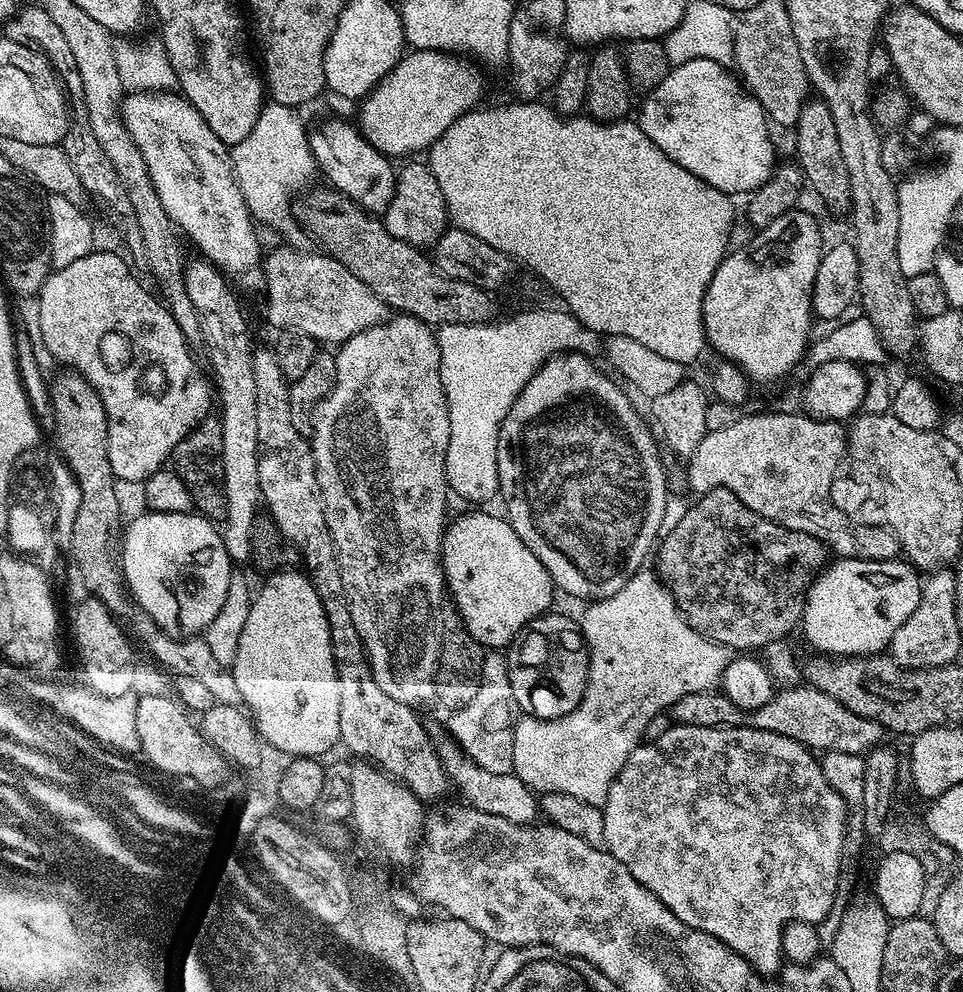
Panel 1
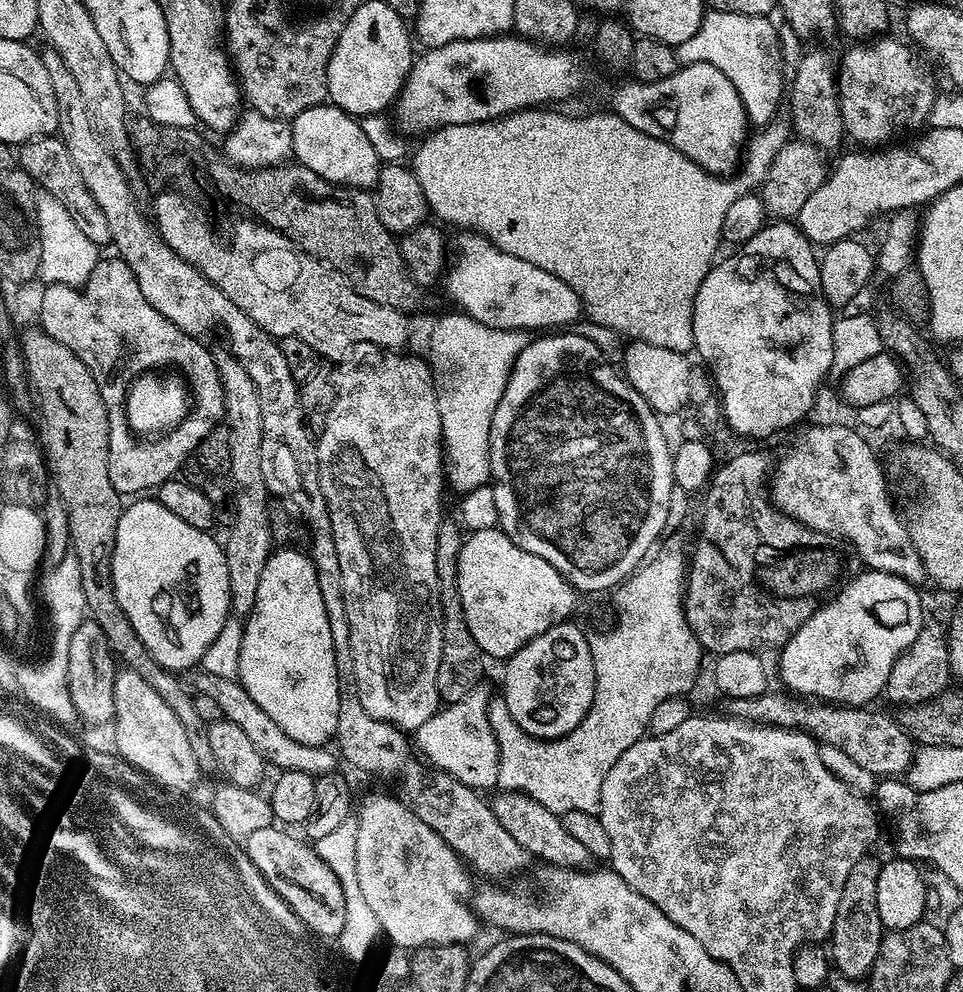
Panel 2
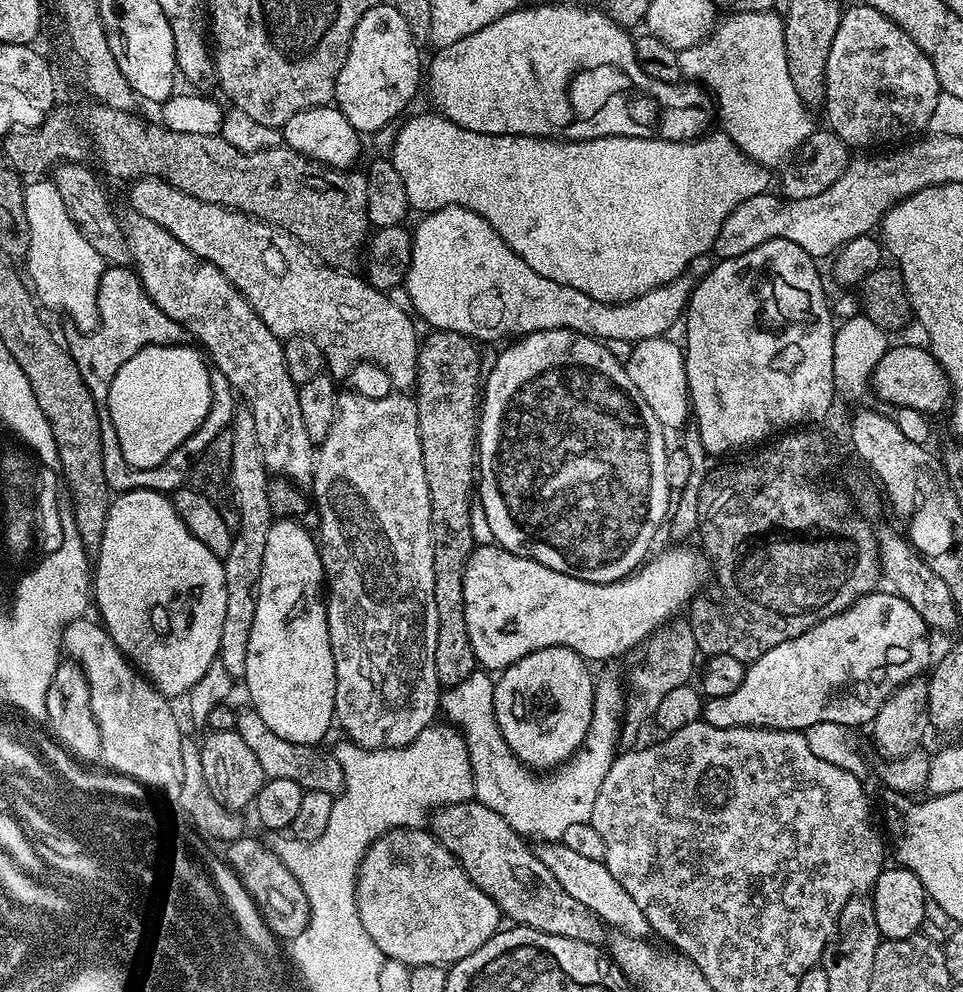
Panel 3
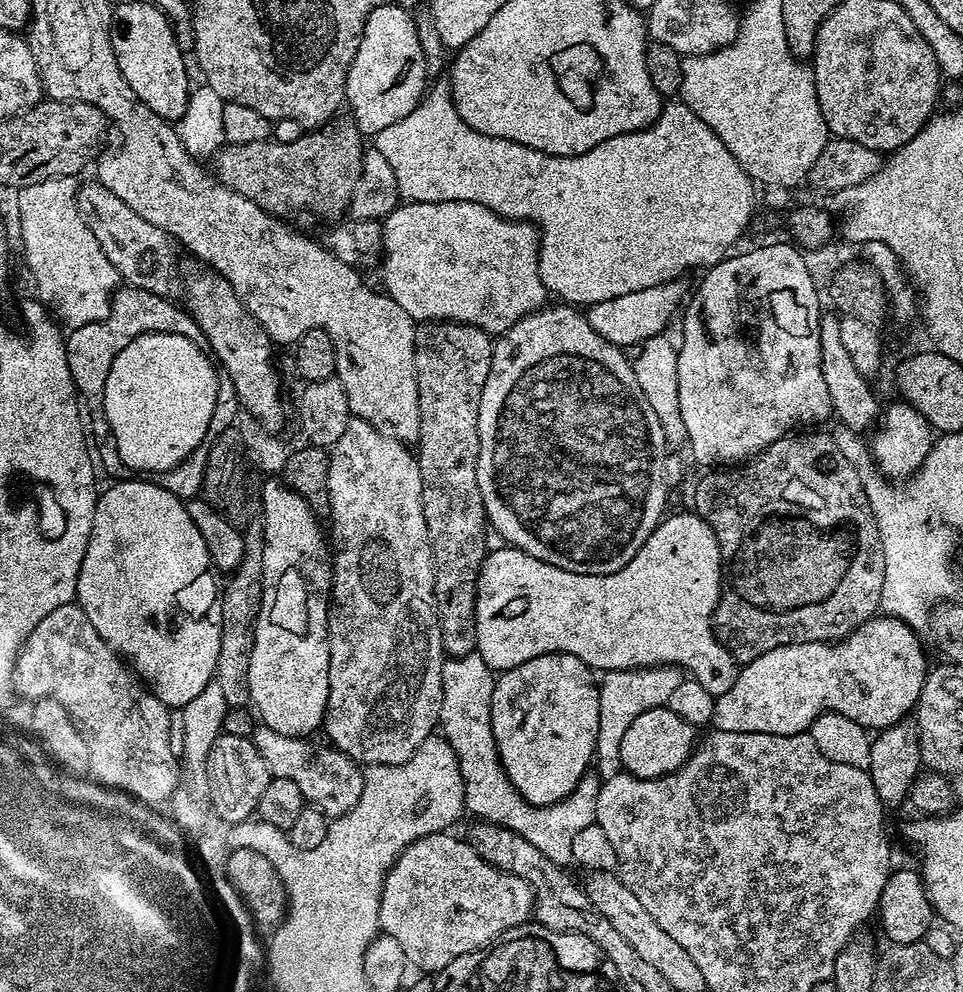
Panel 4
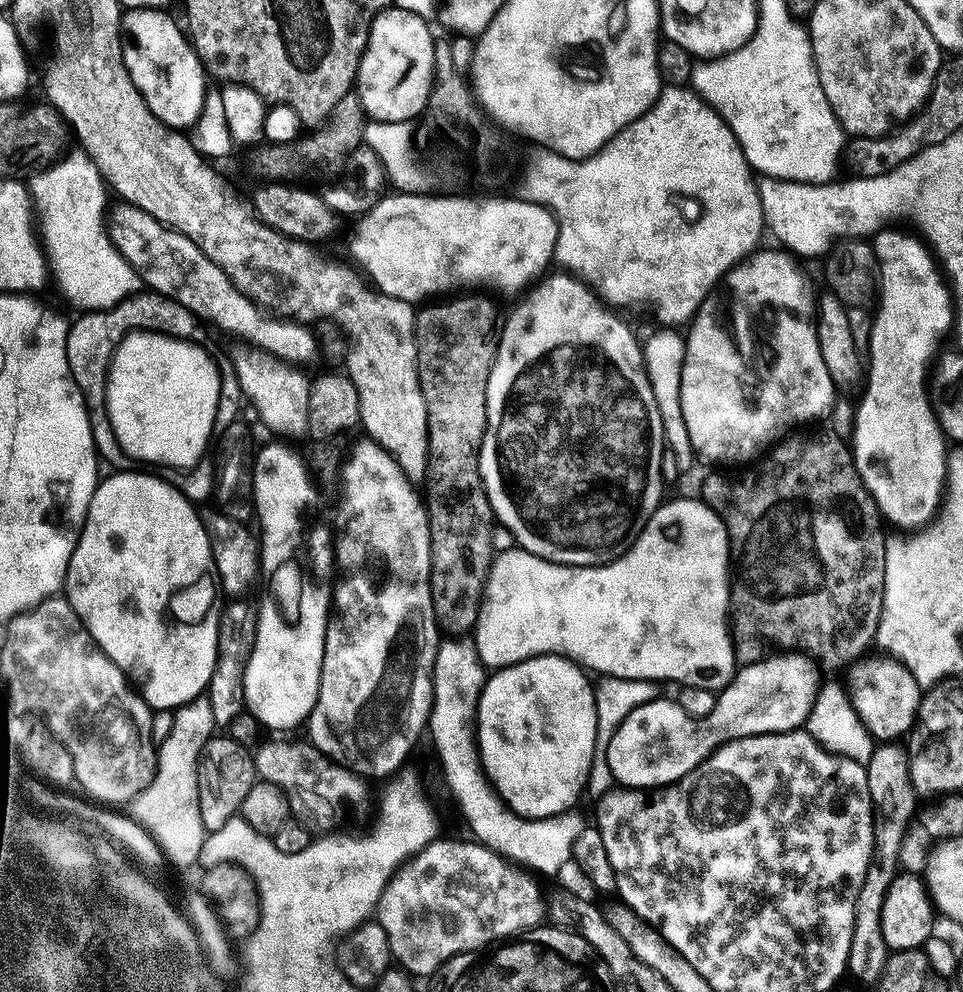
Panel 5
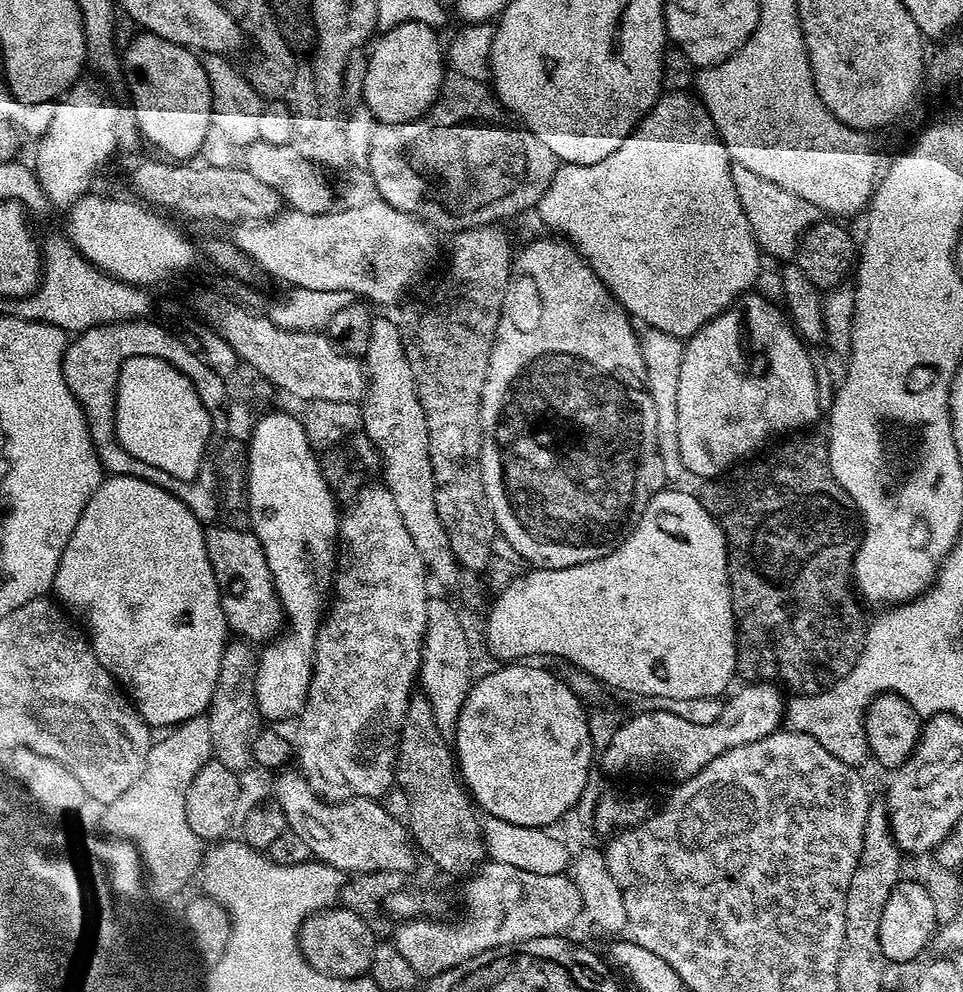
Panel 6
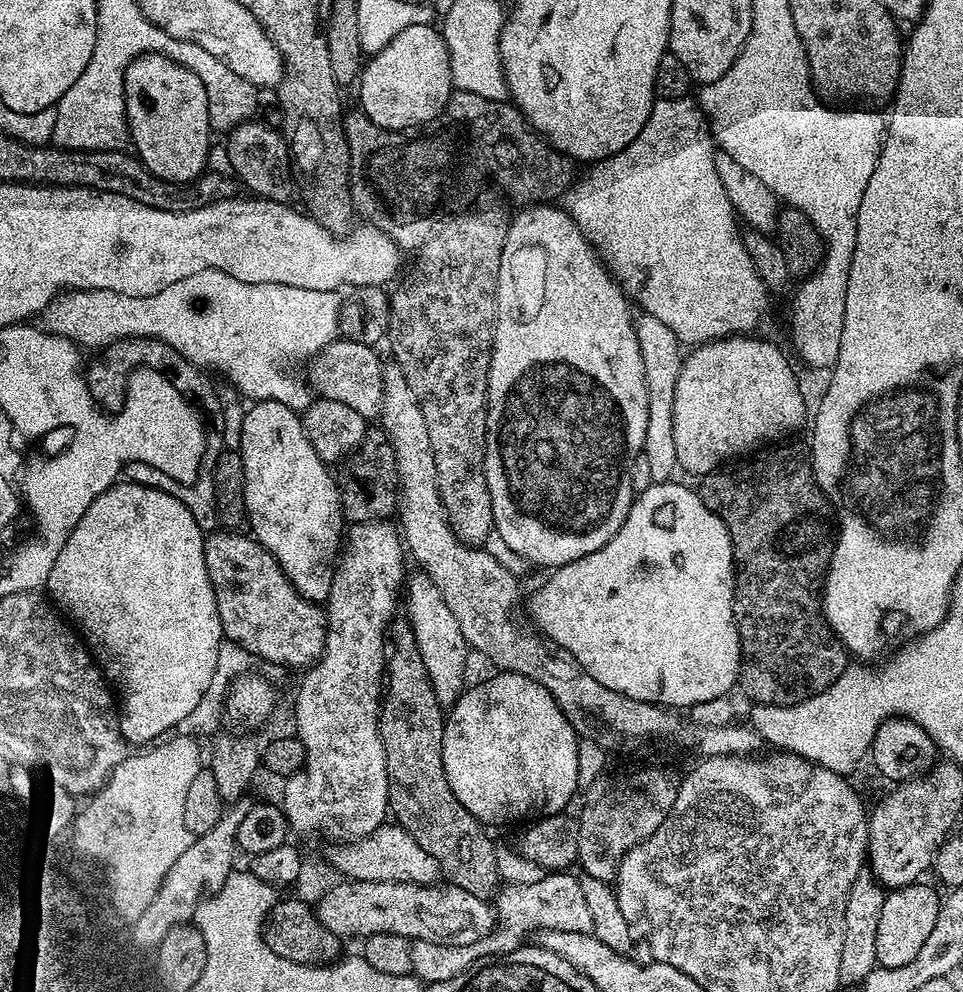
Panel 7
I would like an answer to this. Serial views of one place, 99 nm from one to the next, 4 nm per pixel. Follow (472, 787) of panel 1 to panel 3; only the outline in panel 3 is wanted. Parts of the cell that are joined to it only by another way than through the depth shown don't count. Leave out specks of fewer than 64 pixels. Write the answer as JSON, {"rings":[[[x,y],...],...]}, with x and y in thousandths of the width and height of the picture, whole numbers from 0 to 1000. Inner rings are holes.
{"rings":[[[569,849],[564,854],[566,855],[560,856],[559,862],[567,869],[567,873],[571,873],[571,877],[575,877],[575,885],[584,889],[584,897],[600,905],[604,913],[619,920],[624,927],[645,935],[645,941],[661,946],[674,943],[675,932],[671,921],[665,916],[663,909],[658,909],[658,905],[648,896],[646,889],[642,889],[642,885],[633,879],[628,868],[609,865],[585,849]]]}

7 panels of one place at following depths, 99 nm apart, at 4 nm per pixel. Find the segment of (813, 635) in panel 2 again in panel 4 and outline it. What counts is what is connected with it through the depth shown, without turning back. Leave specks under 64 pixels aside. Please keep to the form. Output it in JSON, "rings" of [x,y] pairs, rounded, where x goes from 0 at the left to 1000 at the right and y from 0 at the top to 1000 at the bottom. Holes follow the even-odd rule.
{"rings":[[[910,619],[904,625],[898,625],[897,628],[889,630],[880,641],[869,644],[867,647],[859,645],[846,645],[845,647],[833,647],[832,649],[817,649],[808,651],[787,663],[783,663],[779,668],[772,670],[758,696],[754,700],[742,703],[742,714],[739,725],[742,733],[750,738],[790,738],[791,740],[808,740],[809,742],[830,742],[838,739],[843,733],[843,729],[848,726],[856,718],[869,718],[879,724],[883,724],[888,730],[894,730],[898,736],[917,736],[940,725],[952,713],[955,697],[960,695],[960,682],[966,676],[966,668],[960,662],[960,653],[955,650],[955,645],[951,642],[951,637],[944,626],[929,620],[916,621]]]}

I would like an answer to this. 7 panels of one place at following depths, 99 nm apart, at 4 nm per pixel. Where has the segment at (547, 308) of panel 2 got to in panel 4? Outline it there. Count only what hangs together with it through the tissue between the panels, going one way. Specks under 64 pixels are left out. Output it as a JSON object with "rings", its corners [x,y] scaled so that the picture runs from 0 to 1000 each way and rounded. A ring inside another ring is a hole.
{"rings":[[[451,204],[450,206],[416,205],[406,216],[400,218],[399,228],[399,286],[402,297],[406,298],[422,317],[426,317],[432,325],[460,325],[469,323],[472,327],[491,327],[508,337],[522,337],[530,334],[539,323],[551,319],[553,315],[562,314],[566,309],[565,301],[571,298],[569,290],[561,279],[561,260],[559,257],[559,234],[553,227],[547,224],[524,222],[515,214],[509,213],[505,208],[492,204]],[[710,280],[693,282],[691,286],[675,288],[671,292],[658,292],[654,296],[614,307],[609,315],[611,328],[636,347],[647,349],[652,346],[669,346],[691,334],[690,330],[701,321],[702,314],[709,308],[713,298],[714,286]]]}

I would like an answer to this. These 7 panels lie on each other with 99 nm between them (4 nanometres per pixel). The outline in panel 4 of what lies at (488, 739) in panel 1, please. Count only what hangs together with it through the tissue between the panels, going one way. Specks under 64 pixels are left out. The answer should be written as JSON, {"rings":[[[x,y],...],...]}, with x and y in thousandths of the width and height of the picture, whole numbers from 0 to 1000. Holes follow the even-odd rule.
{"rings":[[[450,740],[440,745],[438,752],[434,752],[427,764],[418,766],[416,770],[388,770],[379,773],[377,780],[376,804],[372,804],[369,813],[360,816],[341,832],[341,851],[353,851],[353,855],[345,855],[345,859],[341,859],[341,855],[331,857],[336,867],[341,867],[341,863],[345,863],[345,867],[349,867],[349,863],[357,867],[357,863],[361,863],[361,867],[366,867],[366,879],[374,883],[374,891],[382,891],[382,887],[390,891],[390,883],[395,883],[395,879],[403,882],[407,870],[424,851],[439,843],[468,836],[468,831],[478,822],[483,822],[483,789],[482,782],[478,779],[478,766],[474,757],[457,740]]]}

